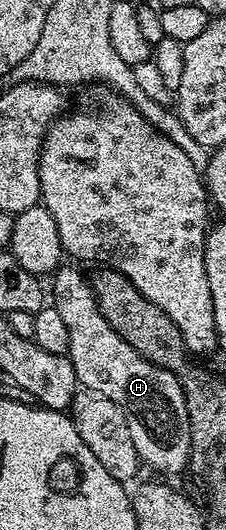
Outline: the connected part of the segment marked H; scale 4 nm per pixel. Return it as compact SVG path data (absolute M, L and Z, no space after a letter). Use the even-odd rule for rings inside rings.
M62 265L52 275L51 305L59 311L67 324L67 333L71 335L67 356L75 368L78 383L86 391L99 394L123 408L135 449L146 467L149 465L161 474L184 471L191 452L191 424L181 379L139 356L139 352L103 320L90 279L86 275L84 278L76 270L78 267L73 266Z

